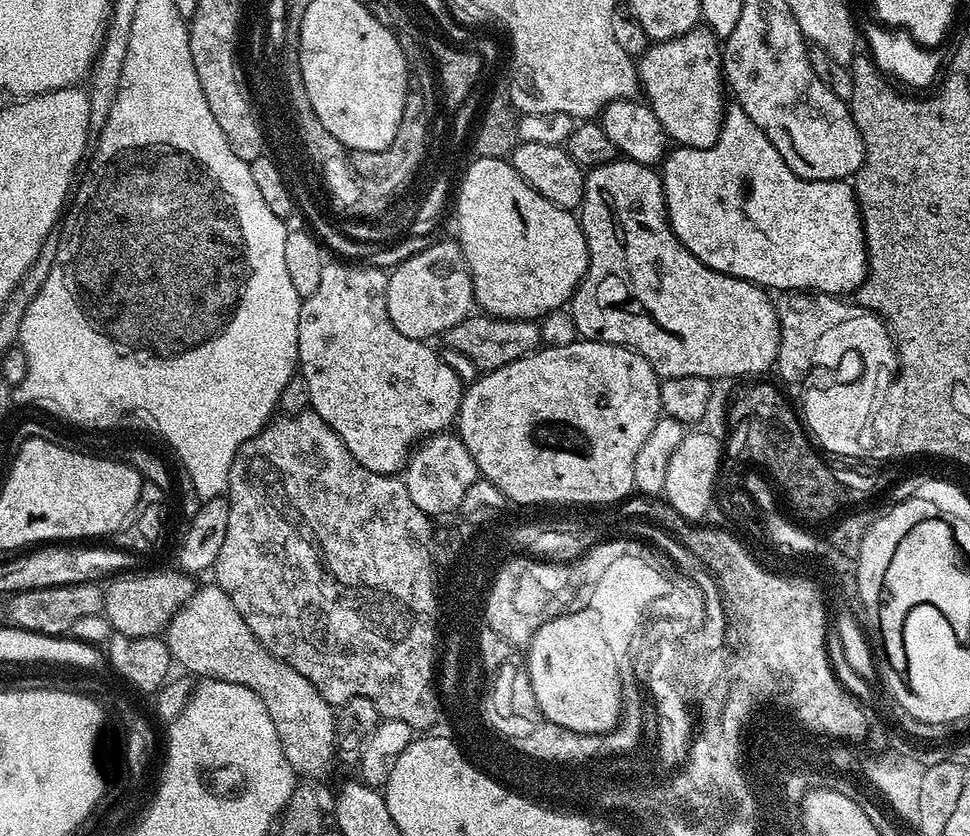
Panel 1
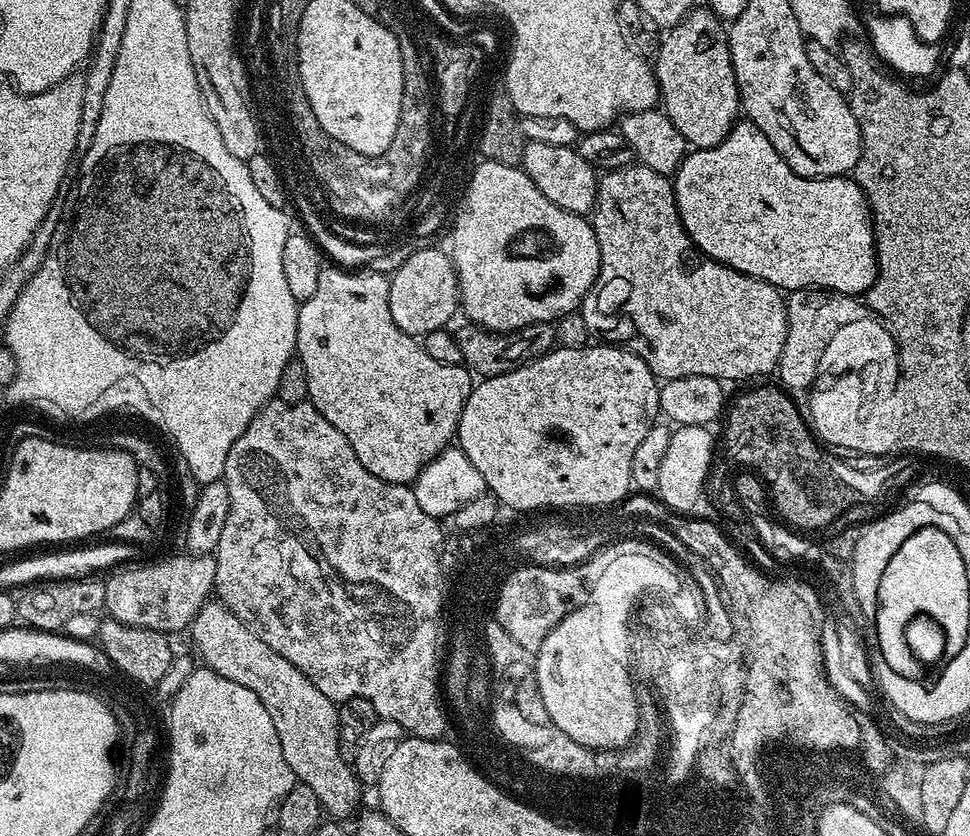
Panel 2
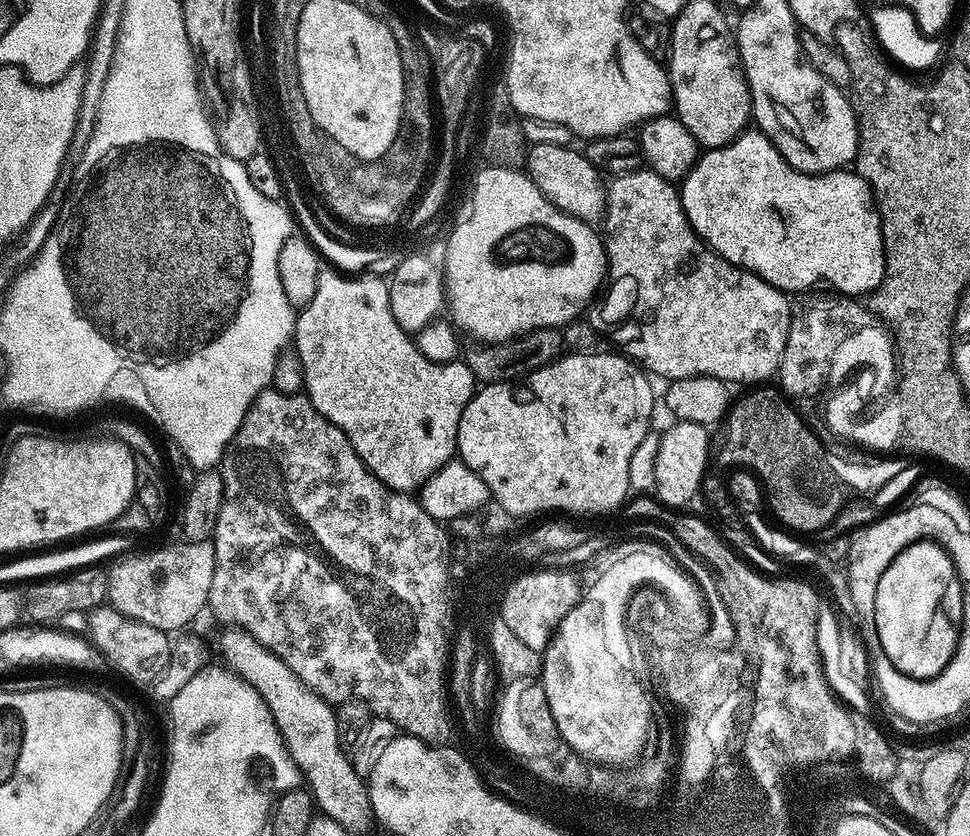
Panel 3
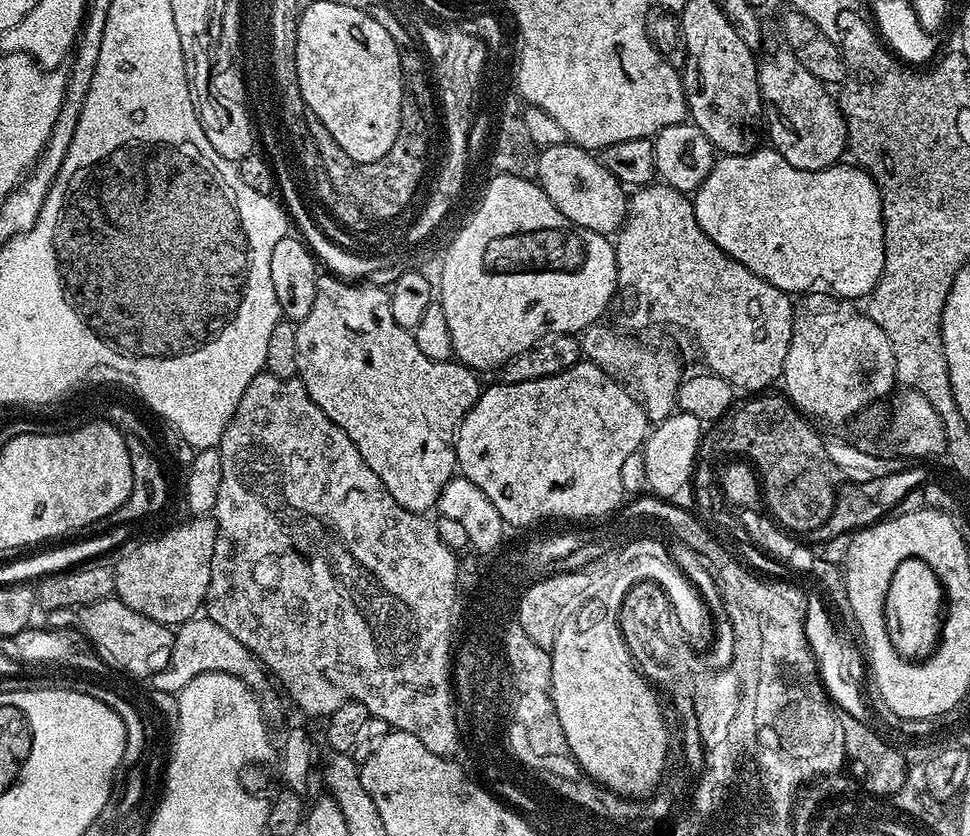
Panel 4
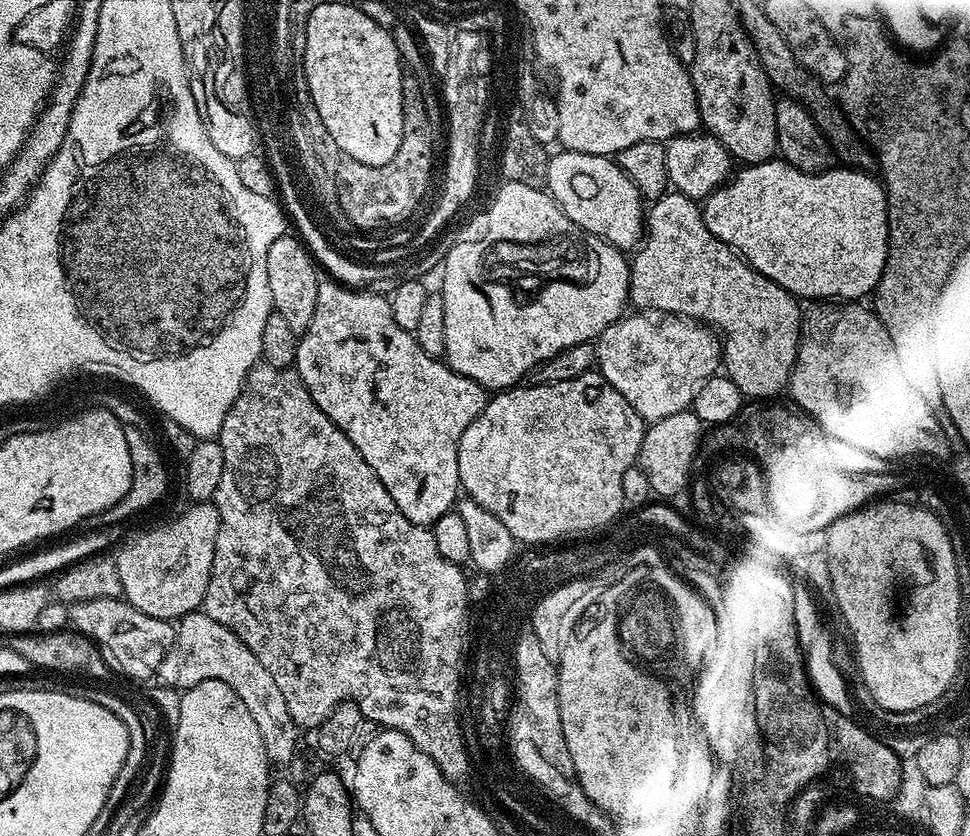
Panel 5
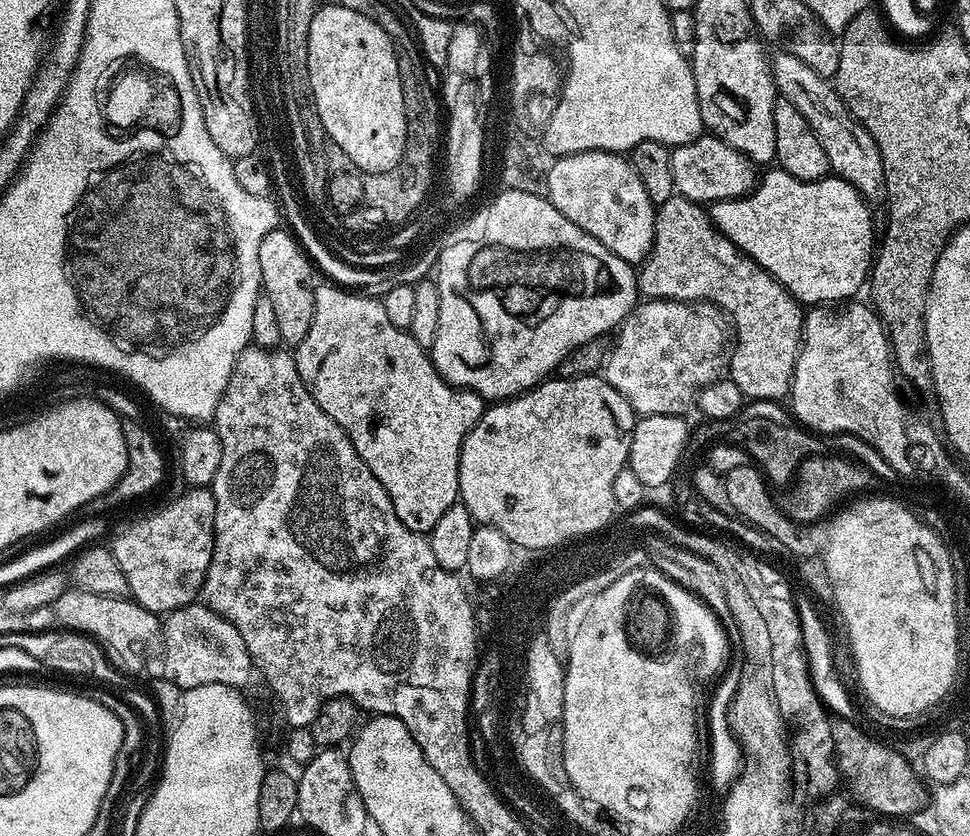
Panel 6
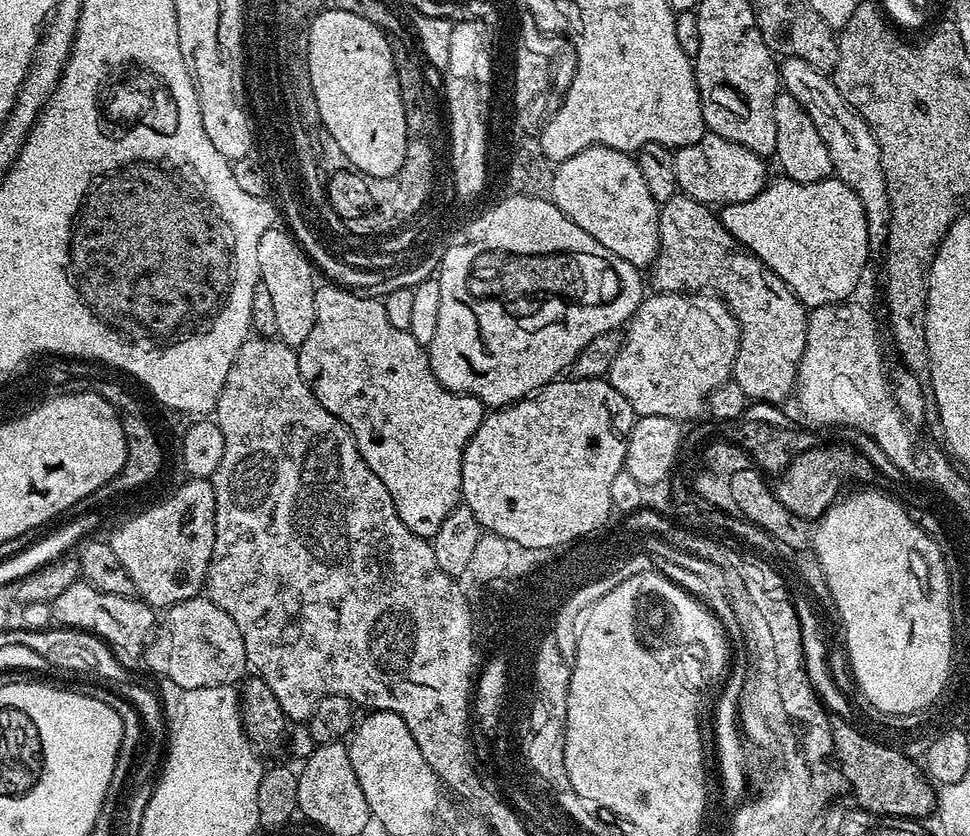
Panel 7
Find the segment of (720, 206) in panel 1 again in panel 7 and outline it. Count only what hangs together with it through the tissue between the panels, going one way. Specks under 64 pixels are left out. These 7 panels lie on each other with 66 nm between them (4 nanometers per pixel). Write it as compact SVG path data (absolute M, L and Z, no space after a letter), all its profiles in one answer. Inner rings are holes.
M787 178L773 179L765 183L754 198L746 202L723 205L718 215L722 226L735 238L741 248L751 252L797 296L809 309L823 304L839 304L847 301L848 296L860 284L860 275L868 264L868 223L862 210L862 202L850 186L837 178L819 180L813 184L794 182Z

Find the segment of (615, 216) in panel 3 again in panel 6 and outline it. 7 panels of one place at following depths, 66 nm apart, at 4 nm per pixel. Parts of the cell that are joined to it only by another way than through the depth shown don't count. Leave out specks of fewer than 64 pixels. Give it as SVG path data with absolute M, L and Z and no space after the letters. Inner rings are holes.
M674 194L665 204L656 208L652 249L638 268L638 292L641 297L649 300L715 304L734 325L734 343L730 348L730 378L738 390L742 390L749 401L779 401L789 395L794 366L800 353L800 333L804 331L805 313L802 305L767 270L760 268L758 262L754 262L746 253L739 252L734 242L730 242L730 238L716 229L711 215L696 201Z

